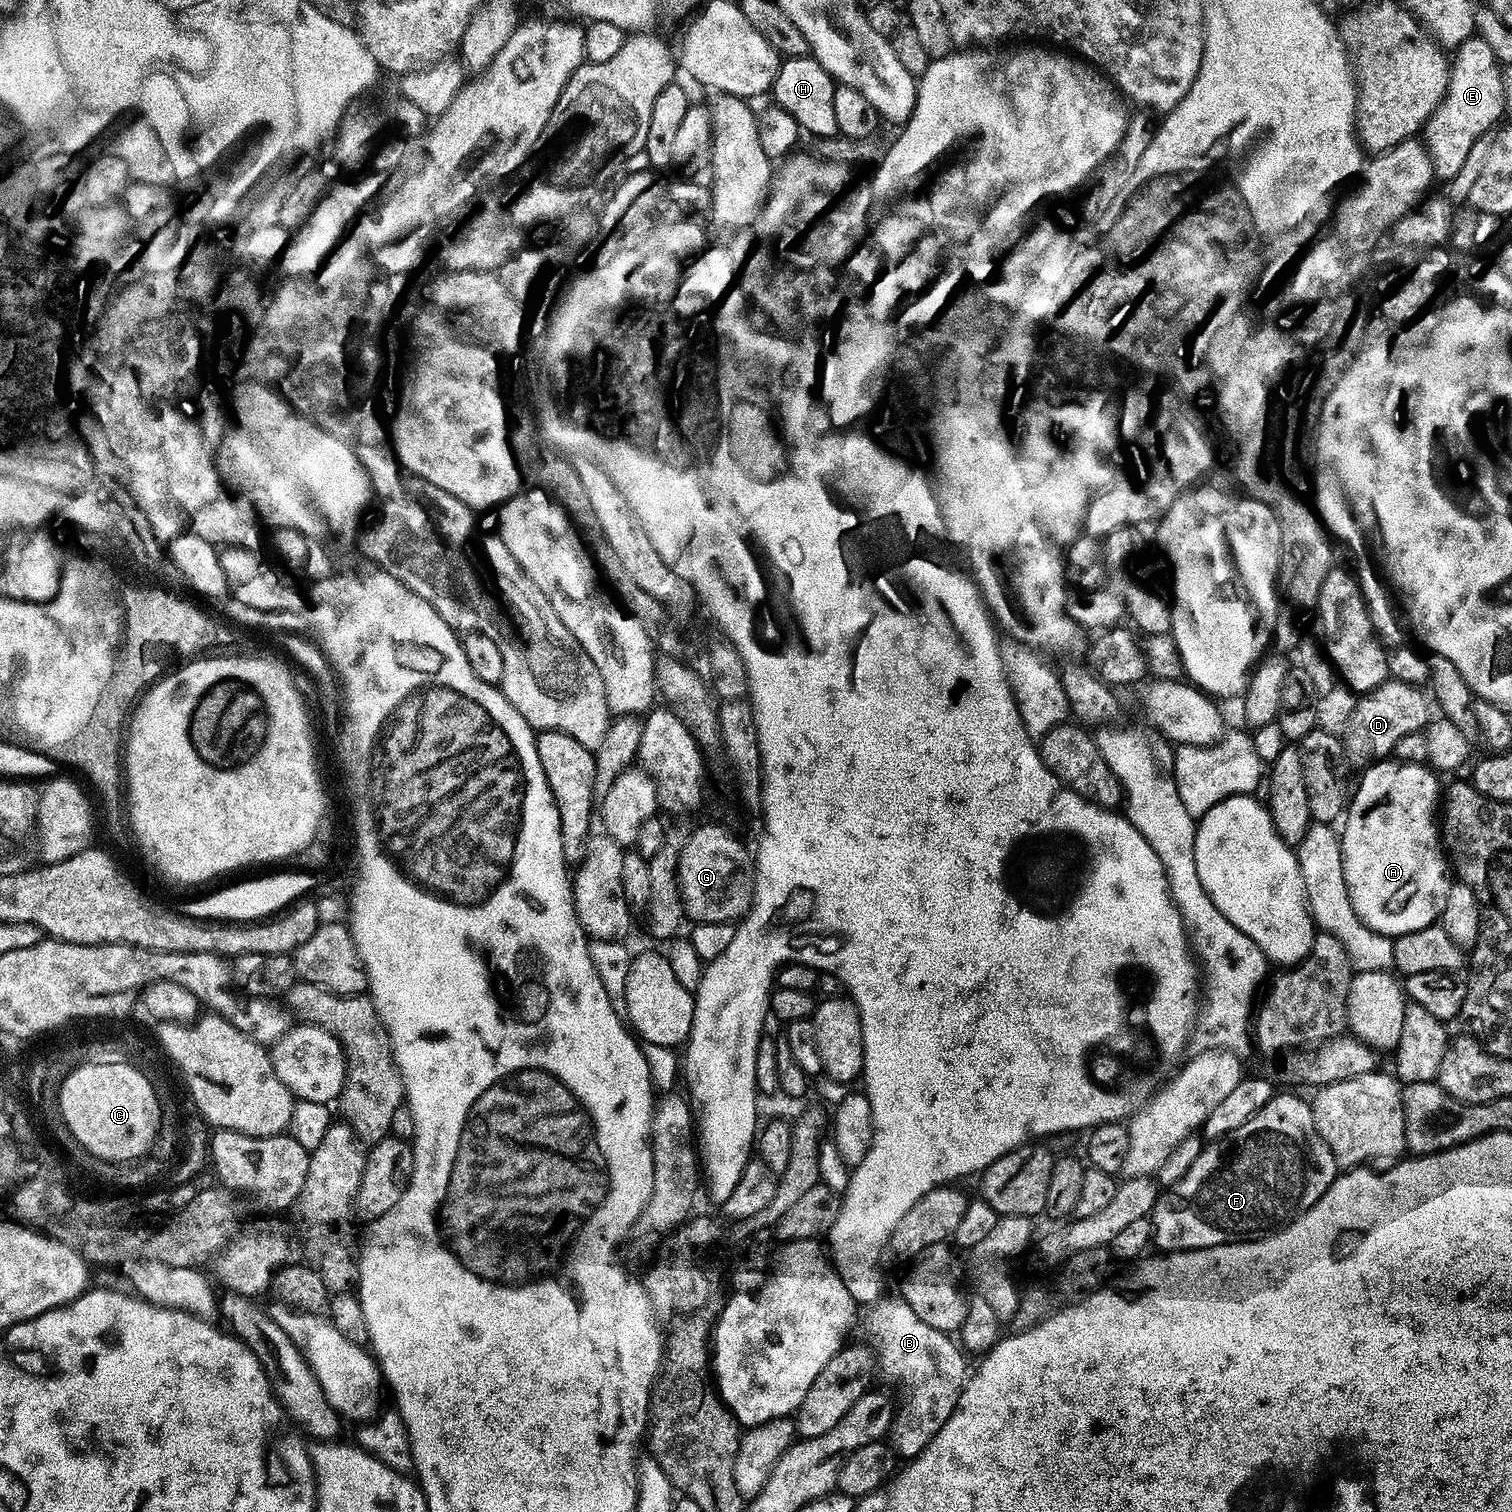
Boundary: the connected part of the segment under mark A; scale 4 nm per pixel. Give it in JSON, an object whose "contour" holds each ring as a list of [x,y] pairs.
{"contour":[[[1392,758],[1371,765],[1365,772],[1368,773],[1361,778],[1360,789],[1357,792],[1355,789],[1354,795],[1350,800],[1350,807],[1346,813],[1346,819],[1342,824],[1344,876],[1346,886],[1349,888],[1350,902],[1353,903],[1353,913],[1361,919],[1361,922],[1370,931],[1391,938],[1414,934],[1418,930],[1431,928],[1443,917],[1444,911],[1446,910],[1446,898],[1450,898],[1450,890],[1454,883],[1453,877],[1450,875],[1450,861],[1442,843],[1442,828],[1438,823],[1438,809],[1442,804],[1441,777],[1428,766],[1422,764],[1401,764]]]}

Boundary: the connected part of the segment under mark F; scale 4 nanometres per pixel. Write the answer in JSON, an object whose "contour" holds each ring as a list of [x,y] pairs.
{"contour":[[[1277,1094],[1270,1102],[1270,1106],[1266,1106],[1266,1110],[1262,1110],[1262,1114],[1254,1114],[1254,1118],[1250,1118],[1250,1122],[1246,1122],[1246,1126],[1242,1126],[1242,1130],[1232,1133],[1225,1140],[1209,1143],[1205,1147],[1200,1158],[1196,1160],[1194,1166],[1190,1167],[1190,1172],[1159,1197],[1154,1211],[1154,1223],[1159,1237],[1174,1242],[1176,1244],[1174,1246],[1181,1251],[1200,1252],[1202,1249],[1220,1248],[1223,1244],[1251,1244],[1274,1236],[1277,1232],[1283,1232],[1289,1224],[1294,1224],[1301,1216],[1305,1216],[1324,1197],[1326,1190],[1330,1190],[1330,1186],[1334,1186],[1334,1182],[1341,1172],[1340,1163],[1334,1158],[1330,1146],[1326,1146],[1322,1134],[1318,1134],[1318,1126],[1314,1126],[1311,1103],[1307,1099],[1299,1100],[1296,1096]]]}

